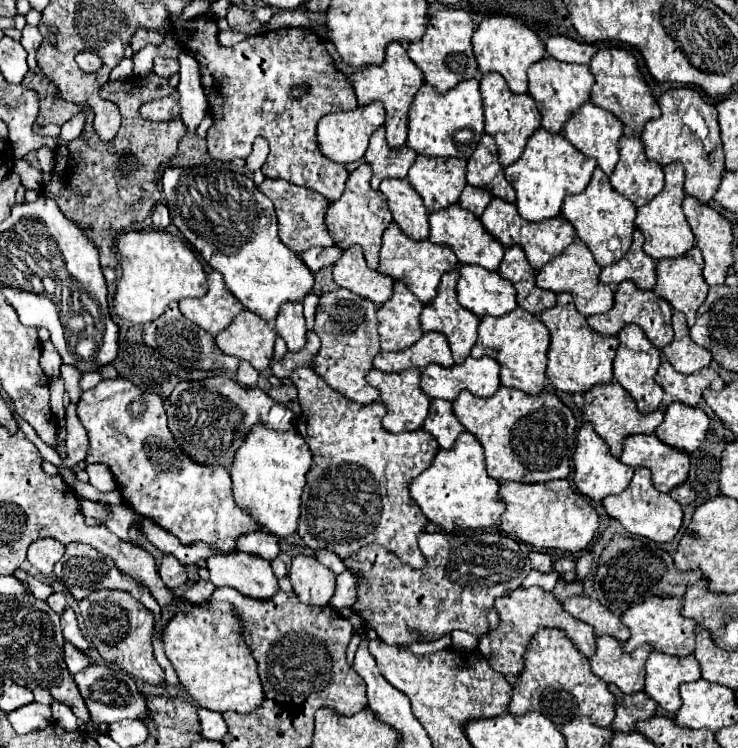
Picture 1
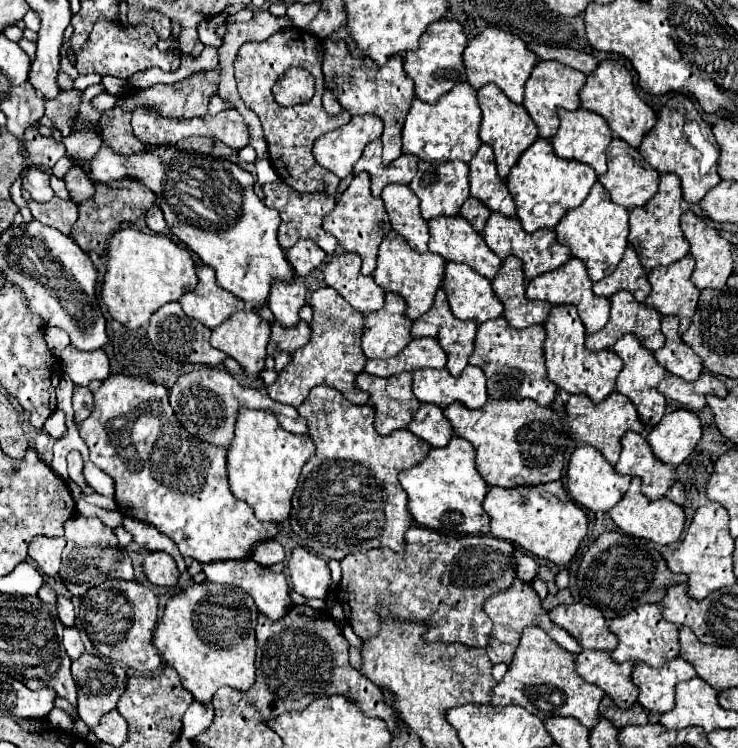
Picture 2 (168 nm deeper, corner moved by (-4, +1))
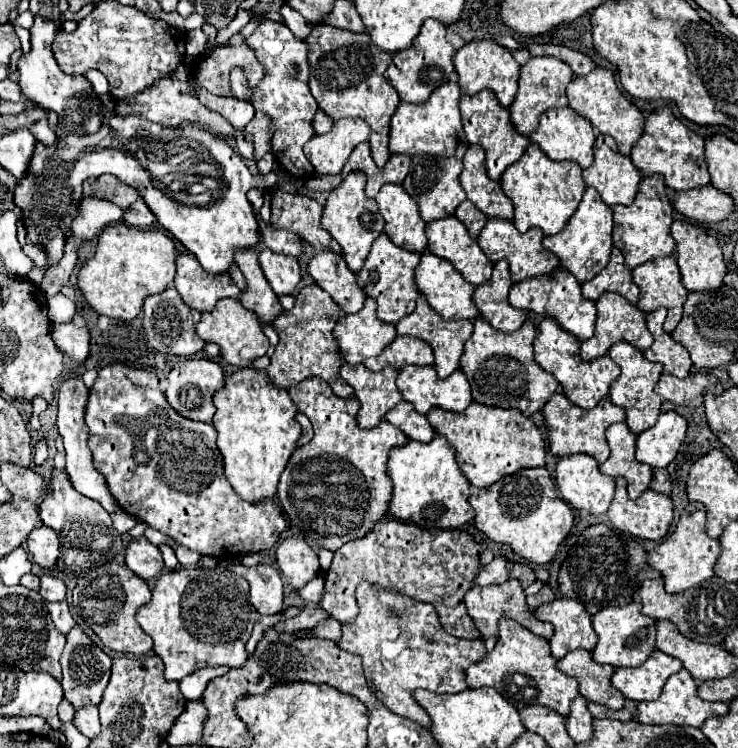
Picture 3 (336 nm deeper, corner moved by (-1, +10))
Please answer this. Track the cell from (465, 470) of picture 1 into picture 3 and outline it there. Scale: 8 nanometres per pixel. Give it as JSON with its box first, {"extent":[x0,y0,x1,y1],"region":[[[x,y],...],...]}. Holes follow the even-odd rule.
{"extent":[389,434,475,530],"region":[[[437,434],[427,444],[411,440],[405,446],[393,448],[389,454],[389,478],[393,480],[393,500],[389,504],[389,512],[401,520],[413,522],[427,530],[431,530],[431,528],[447,530],[447,528],[459,528],[475,518],[475,510],[469,506],[471,484],[469,484],[467,476],[463,474],[463,470],[459,470],[457,452],[453,450],[453,446],[449,446],[447,438],[443,438],[441,434]]]}

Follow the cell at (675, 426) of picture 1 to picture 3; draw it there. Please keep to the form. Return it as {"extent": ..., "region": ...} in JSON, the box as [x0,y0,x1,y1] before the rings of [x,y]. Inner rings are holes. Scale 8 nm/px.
{"extent":[637,410,687,468],"region":[[[669,410],[659,414],[655,426],[637,436],[637,460],[653,468],[663,468],[675,460],[687,434],[687,420]]]}

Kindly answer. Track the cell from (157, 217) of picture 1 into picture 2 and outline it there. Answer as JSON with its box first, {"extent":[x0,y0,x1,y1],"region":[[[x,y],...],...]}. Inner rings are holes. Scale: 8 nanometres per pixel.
{"extent":[146,205,166,233],"region":[[[152,205],[150,211],[146,213],[146,225],[148,225],[148,229],[154,231],[154,233],[166,231],[166,221],[164,221],[164,215],[162,215],[162,211],[160,211],[158,205]]]}

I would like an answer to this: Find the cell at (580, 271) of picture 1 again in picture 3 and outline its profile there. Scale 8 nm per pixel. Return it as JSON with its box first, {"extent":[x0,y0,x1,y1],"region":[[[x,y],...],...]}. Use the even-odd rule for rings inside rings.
{"extent":[509,268,597,342],"region":[[[557,268],[551,276],[545,274],[545,278],[527,278],[525,282],[513,284],[513,288],[509,292],[509,302],[515,308],[529,310],[531,318],[535,318],[537,314],[541,314],[543,318],[545,316],[557,318],[561,328],[575,334],[581,342],[589,340],[593,336],[595,320],[597,320],[597,306],[593,300],[589,300],[581,294],[581,282],[573,280],[573,274],[569,274],[569,270],[565,270],[565,268]]]}

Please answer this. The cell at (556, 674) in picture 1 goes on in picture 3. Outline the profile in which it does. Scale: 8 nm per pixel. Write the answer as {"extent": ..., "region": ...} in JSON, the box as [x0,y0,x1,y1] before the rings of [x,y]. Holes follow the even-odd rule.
{"extent":[467,618,579,716],"region":[[[503,618],[499,622],[499,638],[493,652],[485,656],[485,660],[475,662],[467,668],[467,684],[469,688],[489,686],[499,690],[515,708],[525,708],[527,704],[541,704],[547,708],[557,710],[559,714],[567,716],[571,710],[573,698],[579,696],[577,680],[561,674],[557,670],[557,660],[549,654],[549,640],[537,638],[531,630],[525,630],[521,624]]]}

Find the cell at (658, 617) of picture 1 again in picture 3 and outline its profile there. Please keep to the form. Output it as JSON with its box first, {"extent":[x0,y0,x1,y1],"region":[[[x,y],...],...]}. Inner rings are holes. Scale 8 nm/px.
{"extent":[593,602,657,666],"region":[[[631,602],[621,608],[605,608],[593,616],[593,628],[597,630],[599,642],[593,650],[593,658],[599,664],[619,666],[641,666],[649,654],[655,650],[655,636],[657,626],[655,620],[641,614],[641,602]]]}

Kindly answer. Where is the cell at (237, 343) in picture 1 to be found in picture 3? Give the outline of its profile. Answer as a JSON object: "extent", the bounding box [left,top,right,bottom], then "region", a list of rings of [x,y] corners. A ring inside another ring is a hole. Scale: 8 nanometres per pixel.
{"extent":[197,298,269,368],"region":[[[231,298],[219,300],[213,312],[205,312],[201,316],[201,322],[197,324],[197,334],[205,342],[219,344],[221,346],[221,358],[233,366],[239,366],[239,368],[251,366],[253,360],[259,356],[265,356],[267,348],[269,348],[269,340],[263,334],[263,328],[259,324],[257,316],[251,310],[247,310],[245,306],[241,306],[239,300],[231,300]]]}

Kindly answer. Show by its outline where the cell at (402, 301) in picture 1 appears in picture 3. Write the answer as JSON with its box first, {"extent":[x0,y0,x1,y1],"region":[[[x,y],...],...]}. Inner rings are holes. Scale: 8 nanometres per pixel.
{"extent":[333,298,397,364],"region":[[[367,298],[363,310],[357,314],[345,314],[339,318],[333,330],[339,352],[347,364],[359,364],[369,356],[377,356],[389,346],[395,336],[397,328],[389,322],[379,322],[377,318],[377,302]]]}

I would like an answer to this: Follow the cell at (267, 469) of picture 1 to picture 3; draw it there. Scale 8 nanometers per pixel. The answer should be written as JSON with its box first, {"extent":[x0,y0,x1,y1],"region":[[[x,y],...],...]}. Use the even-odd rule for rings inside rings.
{"extent":[213,368,301,502],"region":[[[241,368],[227,376],[225,388],[213,396],[217,408],[213,426],[217,428],[217,446],[223,454],[223,468],[233,490],[247,502],[261,502],[275,498],[279,478],[297,450],[301,428],[295,420],[297,406],[287,390],[277,388],[265,370]]]}

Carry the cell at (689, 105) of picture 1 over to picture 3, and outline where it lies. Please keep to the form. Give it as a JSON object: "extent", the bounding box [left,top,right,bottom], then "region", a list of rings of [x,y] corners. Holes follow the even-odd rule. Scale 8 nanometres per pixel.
{"extent":[631,106,711,192],"region":[[[661,106],[647,116],[643,136],[631,150],[631,160],[643,172],[643,176],[663,174],[665,186],[677,192],[707,186],[711,180],[705,166],[705,138],[677,118],[671,112],[671,106]]]}

